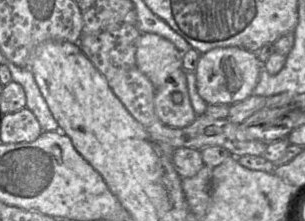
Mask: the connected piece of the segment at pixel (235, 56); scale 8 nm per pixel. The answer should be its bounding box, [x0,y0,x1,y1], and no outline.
[195,46,262,105]

